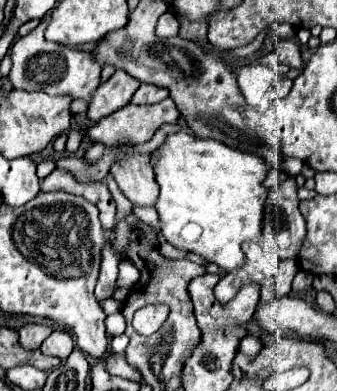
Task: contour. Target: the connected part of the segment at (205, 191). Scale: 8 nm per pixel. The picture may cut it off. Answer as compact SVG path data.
M180 131L176 135L168 135L160 145L160 159L154 165L154 175L160 185L160 197L156 201L156 211L162 221L162 235L168 243L178 247L180 251L192 251L200 255L204 261L216 263L226 273L240 269L246 265L246 257L242 255L242 243L246 241L262 241L262 223L264 209L268 203L270 189L264 187L264 179L268 177L272 165L260 155L252 155L234 147L228 147L214 139L198 139L188 131Z

